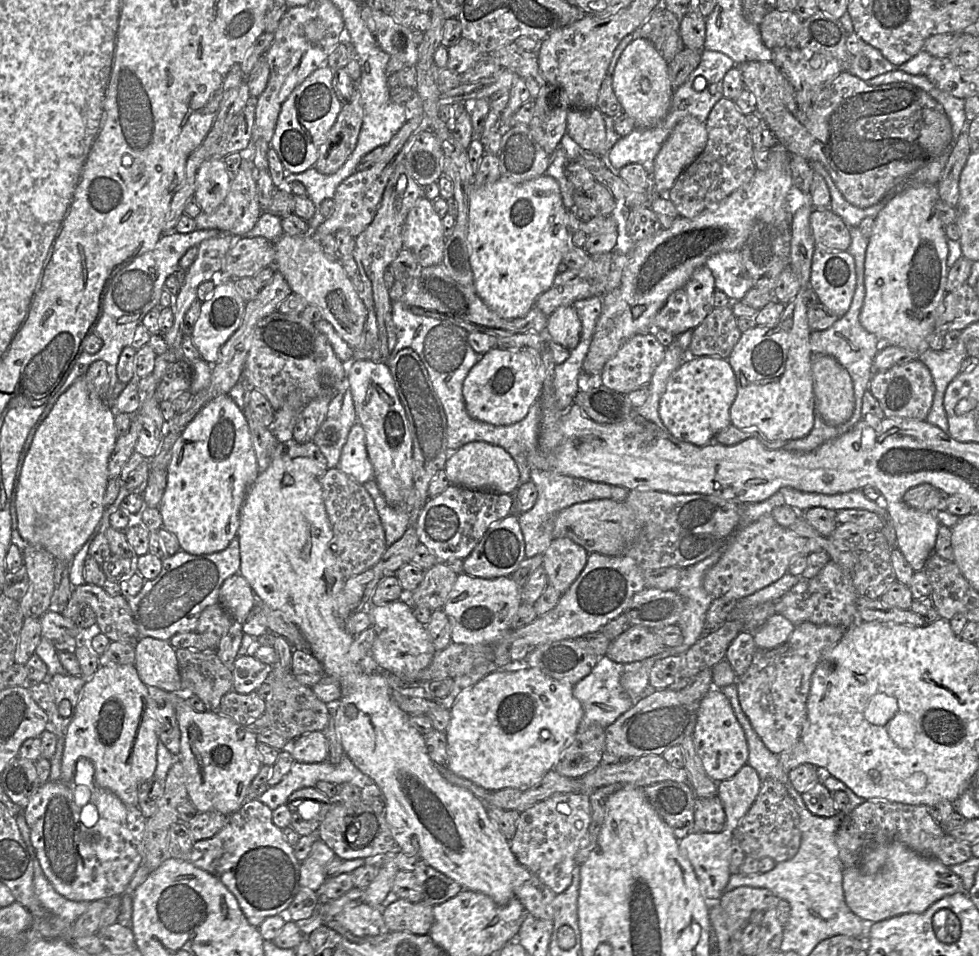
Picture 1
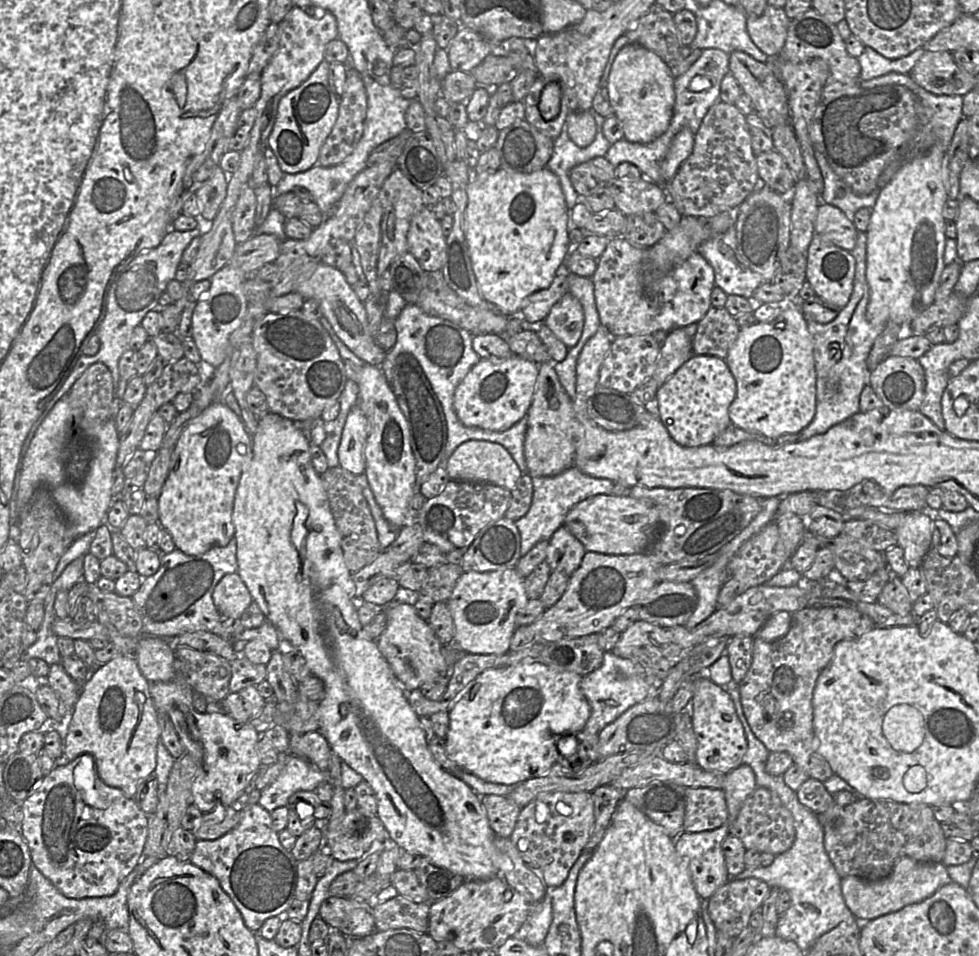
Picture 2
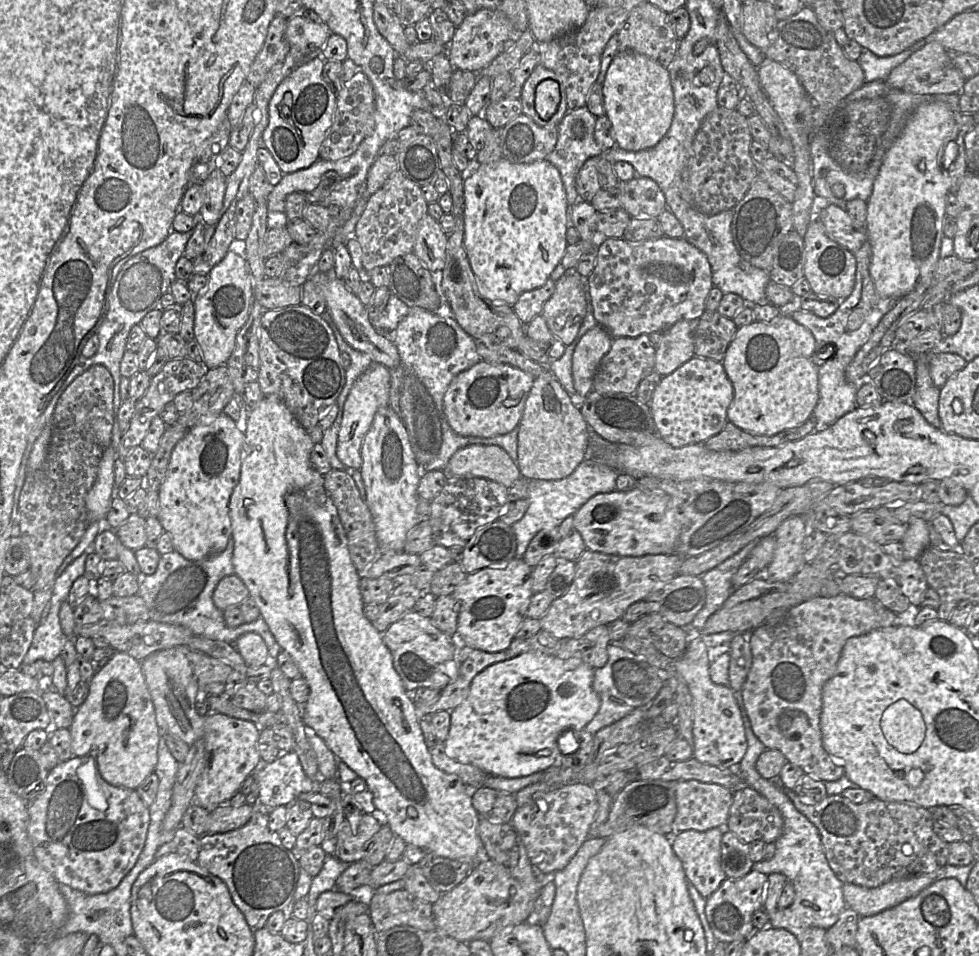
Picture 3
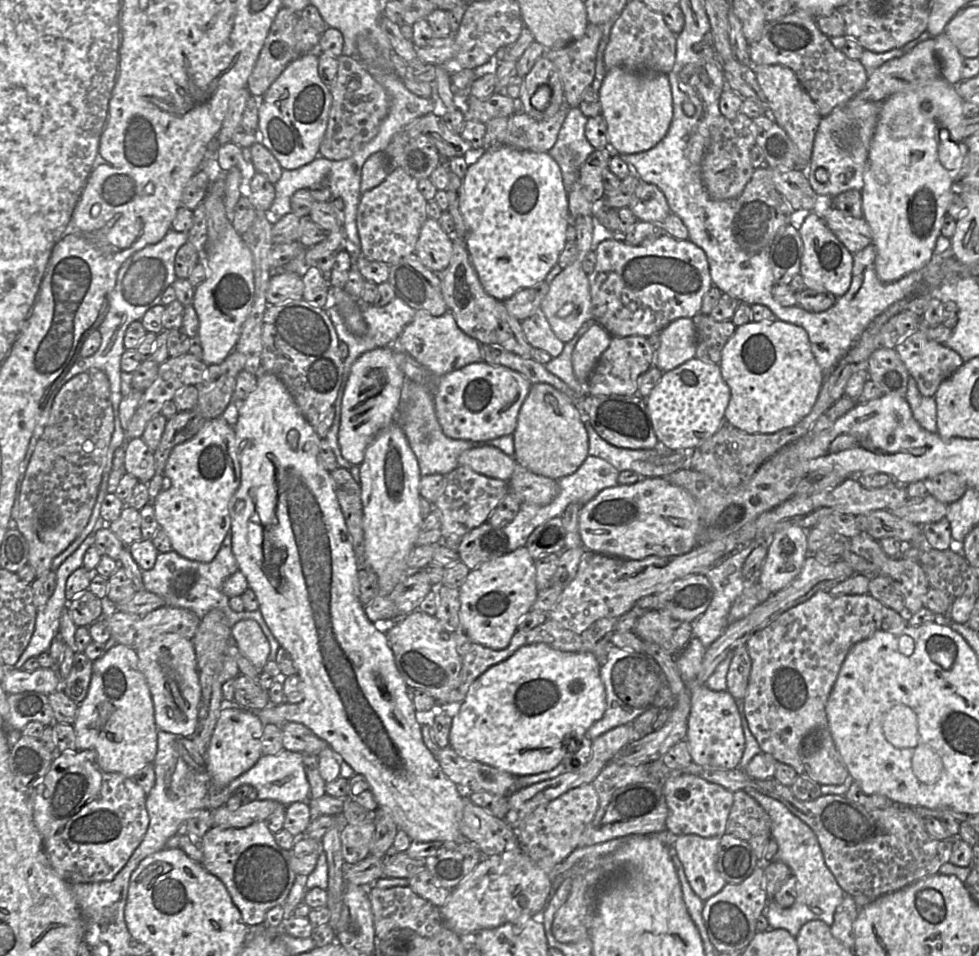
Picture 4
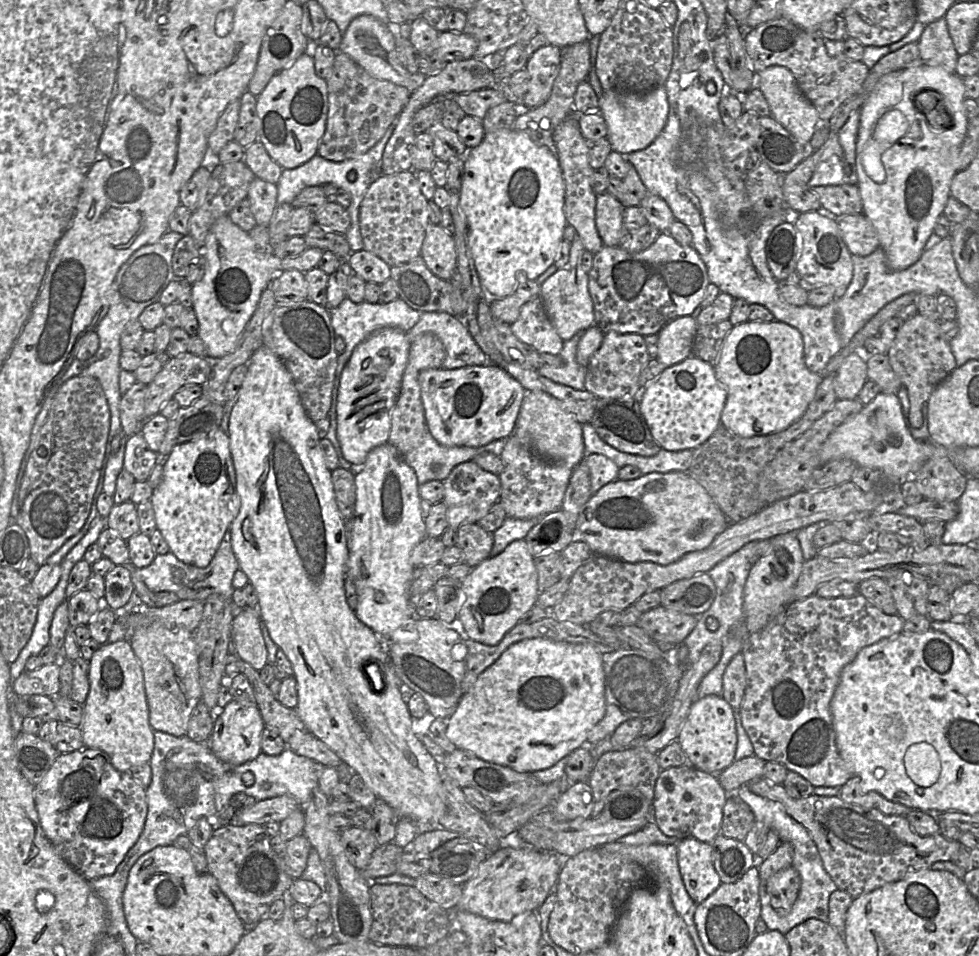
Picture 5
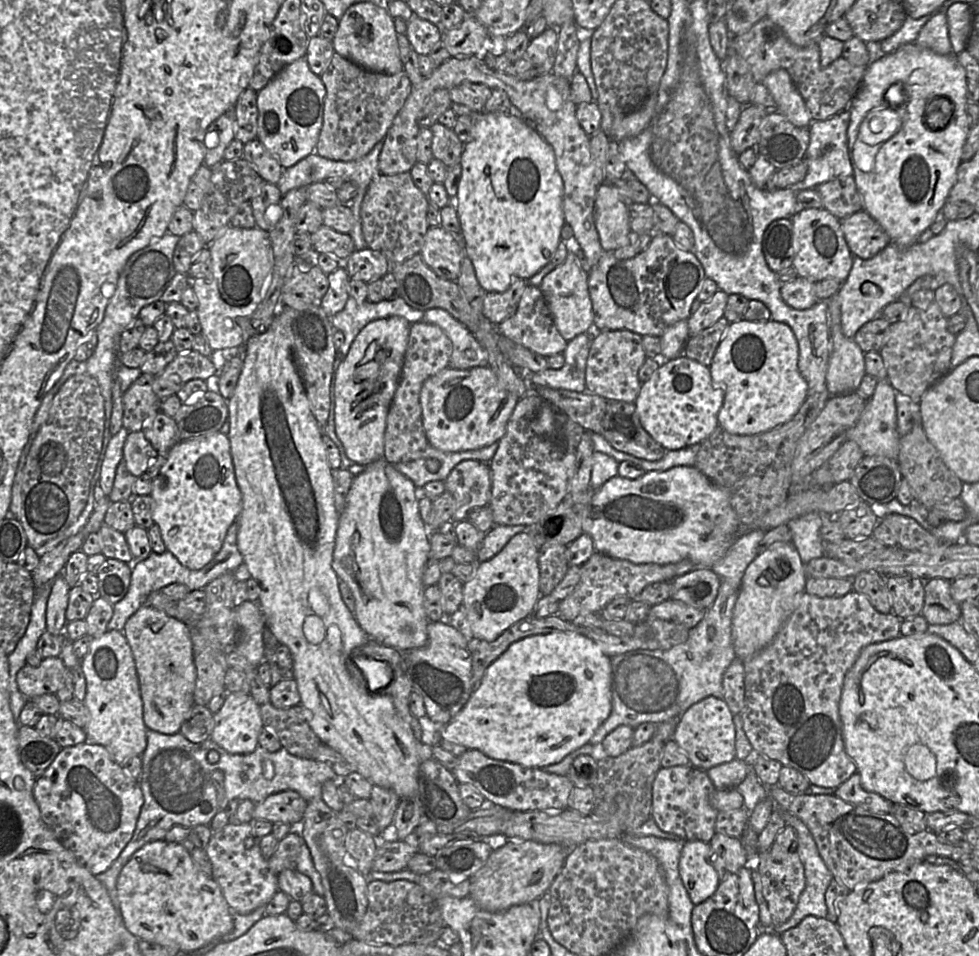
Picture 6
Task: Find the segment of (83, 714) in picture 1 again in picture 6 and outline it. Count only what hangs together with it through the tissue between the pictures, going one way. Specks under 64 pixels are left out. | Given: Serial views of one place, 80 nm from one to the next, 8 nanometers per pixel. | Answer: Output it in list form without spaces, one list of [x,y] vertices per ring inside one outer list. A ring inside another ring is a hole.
[[[109,630],[89,644],[88,653],[81,660],[86,678],[83,700],[90,720],[85,728],[87,742],[104,746],[116,763],[143,754],[147,746],[147,727],[143,721],[143,703],[132,650],[123,632]]]

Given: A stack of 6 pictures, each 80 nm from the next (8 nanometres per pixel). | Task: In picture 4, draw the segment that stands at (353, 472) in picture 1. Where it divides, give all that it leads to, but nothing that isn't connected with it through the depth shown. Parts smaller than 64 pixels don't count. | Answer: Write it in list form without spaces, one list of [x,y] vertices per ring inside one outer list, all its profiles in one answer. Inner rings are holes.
[[[382,347],[362,354],[352,365],[346,384],[338,443],[341,454],[353,466],[364,461],[365,451],[374,438],[396,421],[405,375],[398,367],[392,347]]]

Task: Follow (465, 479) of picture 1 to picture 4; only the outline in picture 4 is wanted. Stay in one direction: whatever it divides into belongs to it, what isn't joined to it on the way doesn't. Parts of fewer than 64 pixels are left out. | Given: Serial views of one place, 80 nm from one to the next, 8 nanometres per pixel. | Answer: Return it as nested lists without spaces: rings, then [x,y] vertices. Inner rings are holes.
[[[484,446],[464,451],[458,458],[459,466],[466,466],[473,471],[490,478],[508,482],[516,460],[493,446]]]

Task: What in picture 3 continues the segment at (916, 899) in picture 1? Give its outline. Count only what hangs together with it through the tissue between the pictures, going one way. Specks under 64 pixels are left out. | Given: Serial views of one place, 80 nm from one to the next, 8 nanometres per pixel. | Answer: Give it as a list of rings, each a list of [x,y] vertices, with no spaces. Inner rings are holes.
[[[940,871],[893,879],[871,889],[845,883],[842,891],[847,907],[854,910],[860,917],[868,917],[893,908],[916,896],[938,878],[940,878]]]

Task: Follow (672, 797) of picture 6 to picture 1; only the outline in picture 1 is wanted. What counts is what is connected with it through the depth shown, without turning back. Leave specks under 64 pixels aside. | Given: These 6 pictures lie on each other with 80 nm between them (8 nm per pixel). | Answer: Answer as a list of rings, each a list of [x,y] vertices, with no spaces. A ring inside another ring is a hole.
[[[718,796],[696,798],[694,812],[694,831],[720,832],[726,822],[725,809]]]

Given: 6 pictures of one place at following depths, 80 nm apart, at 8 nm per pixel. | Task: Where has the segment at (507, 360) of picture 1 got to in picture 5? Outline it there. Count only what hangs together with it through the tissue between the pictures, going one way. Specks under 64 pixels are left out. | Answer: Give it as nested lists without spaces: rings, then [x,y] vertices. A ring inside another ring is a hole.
[[[465,366],[427,369],[419,374],[421,397],[428,430],[446,447],[480,447],[514,433],[527,391],[503,368]]]

